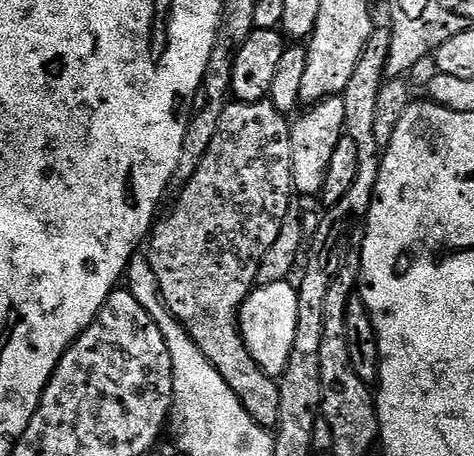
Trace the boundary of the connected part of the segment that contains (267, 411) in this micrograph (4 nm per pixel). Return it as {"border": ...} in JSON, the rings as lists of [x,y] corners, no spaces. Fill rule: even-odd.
{"border":[[[267,98],[257,103],[229,102],[218,117],[218,130],[214,132],[214,141],[210,141],[210,149],[206,149],[206,157],[202,157],[202,165],[198,165],[188,184],[179,188],[176,208],[165,219],[157,218],[146,243],[148,267],[160,286],[159,298],[188,330],[194,345],[202,349],[202,357],[218,369],[222,381],[230,385],[246,413],[265,429],[275,429],[278,425],[280,385],[250,357],[250,349],[246,349],[240,336],[240,307],[257,286],[258,265],[262,265],[262,257],[266,257],[270,245],[278,241],[278,233],[293,206],[291,140],[289,116],[278,113]]]}

